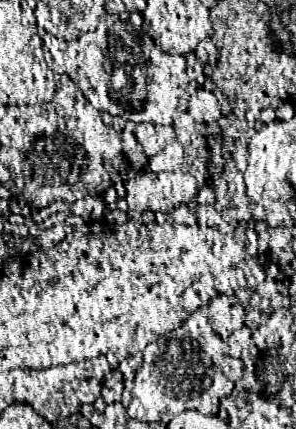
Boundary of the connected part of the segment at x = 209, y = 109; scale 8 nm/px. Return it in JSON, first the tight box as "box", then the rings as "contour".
{"box":[188,87,220,123],"contour":[[[202,87],[202,89],[196,89],[196,91],[190,95],[188,113],[192,115],[192,119],[194,119],[196,123],[216,121],[216,119],[220,117],[220,109],[218,109],[218,103],[216,103],[214,93],[212,93],[212,91],[206,91],[204,87]]]}

